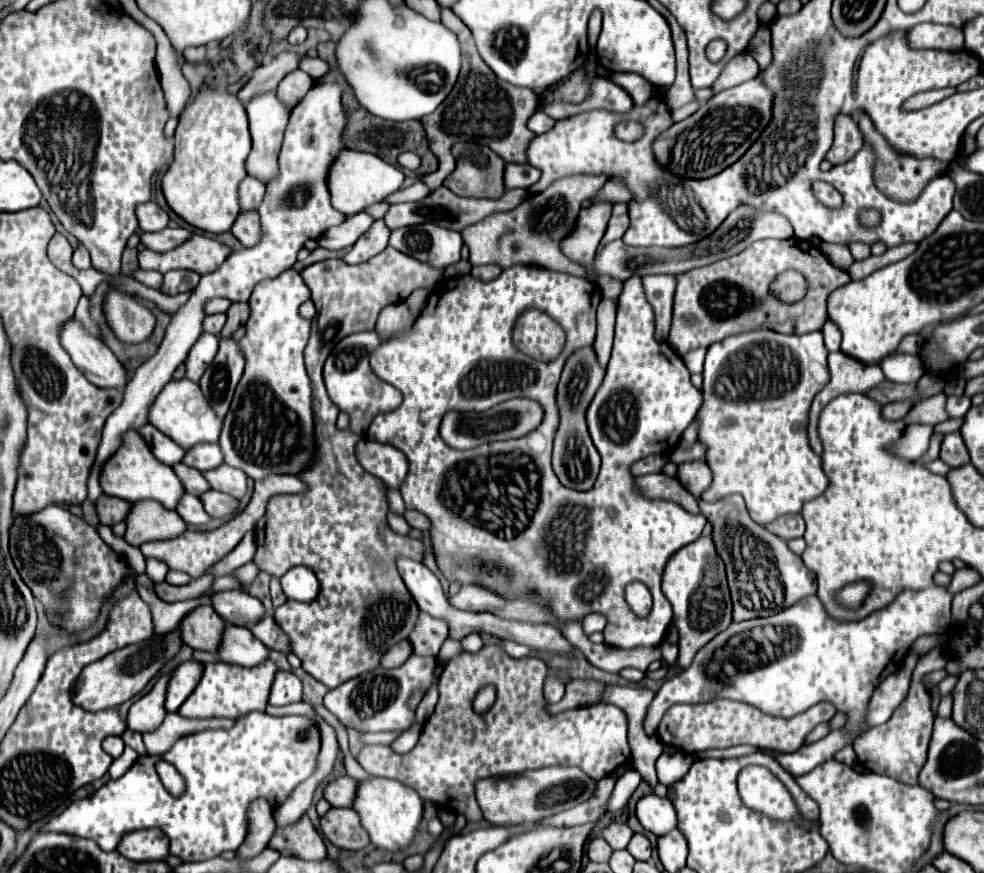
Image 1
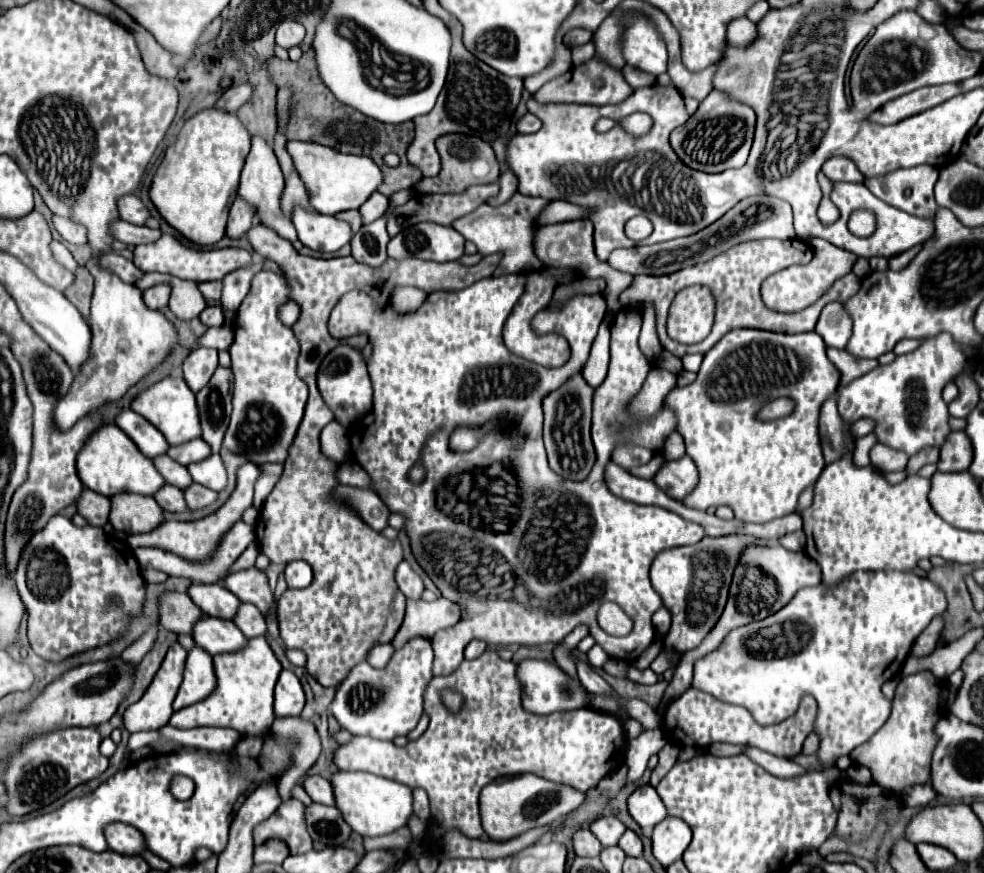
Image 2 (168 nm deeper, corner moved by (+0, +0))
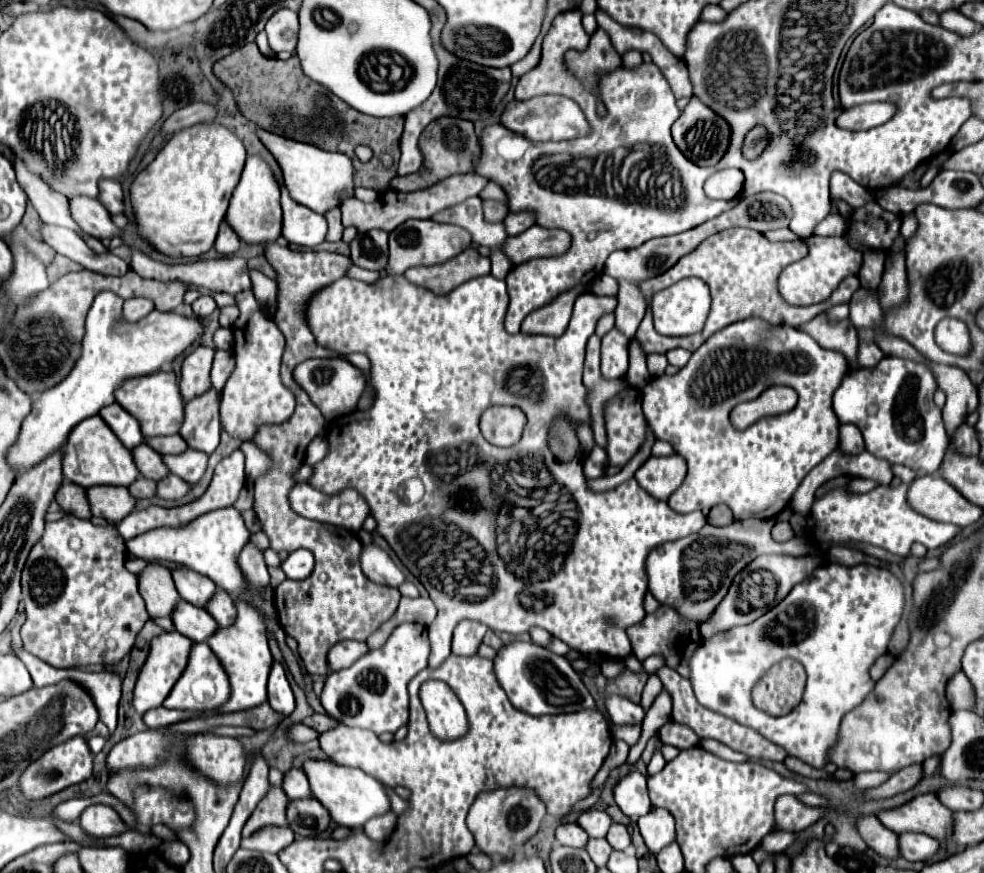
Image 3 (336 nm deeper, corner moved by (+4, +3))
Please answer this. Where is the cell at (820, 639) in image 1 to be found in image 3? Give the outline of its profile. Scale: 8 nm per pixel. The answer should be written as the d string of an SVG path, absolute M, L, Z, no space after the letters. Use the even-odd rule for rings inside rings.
M824 563L812 573L812 577L796 585L784 601L780 601L760 619L742 627L732 627L704 641L690 659L690 683L694 687L696 699L704 707L756 729L766 739L784 747L788 755L794 755L804 763L822 769L828 763L828 753L832 751L832 747L836 747L840 739L842 717L852 711L852 707L858 707L872 693L872 687L876 683L870 677L870 667L880 655L888 651L890 637L898 627L902 613L904 583L900 581L900 577L892 575L892 571L868 563L860 563L854 567ZM784 657L792 657L804 665L808 683L802 697L802 707L796 707L790 715L774 717L752 703L752 689Z

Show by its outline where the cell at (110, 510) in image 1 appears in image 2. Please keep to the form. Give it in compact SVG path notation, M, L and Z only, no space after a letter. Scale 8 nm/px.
M84 488L80 498L76 500L76 508L78 508L78 514L82 518L86 518L86 522L92 526L104 526L108 522L110 500L102 494L96 494L96 492Z

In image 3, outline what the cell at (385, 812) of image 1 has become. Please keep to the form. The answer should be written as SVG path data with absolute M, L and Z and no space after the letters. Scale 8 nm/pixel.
M306 761L304 773L308 775L312 795L330 811L332 821L336 821L338 825L362 829L372 817L380 817L390 811L390 797L386 787L362 769L336 765L332 761Z

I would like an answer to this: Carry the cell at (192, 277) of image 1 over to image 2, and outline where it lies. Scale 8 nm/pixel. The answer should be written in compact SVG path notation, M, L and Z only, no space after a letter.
M158 284L154 288L148 288L142 294L142 300L150 310L160 310L168 304L168 296L170 296L170 288L166 284Z

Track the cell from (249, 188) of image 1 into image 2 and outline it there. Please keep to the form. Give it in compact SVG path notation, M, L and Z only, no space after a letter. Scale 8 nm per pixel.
M236 198L232 208L230 208L226 236L232 238L232 240L238 240L238 238L246 236L246 232L254 226L254 218L256 218L254 210L242 198Z

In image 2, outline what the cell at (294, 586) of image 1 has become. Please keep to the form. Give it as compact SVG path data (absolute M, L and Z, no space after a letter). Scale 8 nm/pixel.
M304 560L290 562L284 574L286 574L286 582L290 588L306 588L312 582L312 566Z

